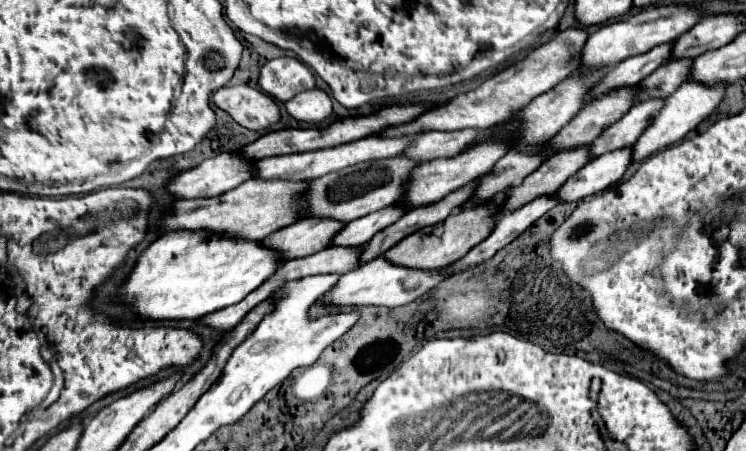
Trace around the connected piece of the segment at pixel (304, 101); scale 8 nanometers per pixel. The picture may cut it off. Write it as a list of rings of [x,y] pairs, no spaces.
[[[311,89],[295,95],[291,101],[287,101],[287,111],[299,119],[299,121],[311,121],[319,123],[331,117],[333,113],[333,99],[329,93],[321,89]]]

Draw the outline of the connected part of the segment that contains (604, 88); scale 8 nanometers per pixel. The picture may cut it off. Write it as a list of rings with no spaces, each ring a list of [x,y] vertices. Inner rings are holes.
[[[661,43],[657,47],[653,47],[647,53],[629,57],[621,63],[617,63],[617,67],[611,67],[603,79],[595,85],[595,89],[591,91],[591,95],[587,97],[587,101],[591,101],[597,95],[603,95],[611,89],[623,87],[623,85],[635,85],[641,83],[641,79],[645,79],[645,75],[651,75],[657,67],[665,65],[665,55],[669,55],[669,47],[673,43]]]

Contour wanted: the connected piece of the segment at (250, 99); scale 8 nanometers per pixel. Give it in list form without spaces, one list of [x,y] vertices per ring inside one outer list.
[[[249,85],[221,87],[213,93],[213,103],[225,109],[239,125],[251,131],[269,129],[281,119],[277,101],[273,101],[271,95],[265,95]]]

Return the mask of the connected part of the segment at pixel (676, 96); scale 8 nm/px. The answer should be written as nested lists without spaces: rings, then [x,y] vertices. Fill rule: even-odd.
[[[685,81],[673,95],[669,95],[665,99],[665,105],[661,109],[661,113],[651,121],[651,125],[643,131],[643,135],[635,141],[633,145],[633,161],[641,161],[647,159],[649,155],[681,141],[689,131],[693,131],[703,119],[707,119],[721,103],[723,93],[727,91],[729,85],[705,85],[705,83],[697,83],[697,81]]]

